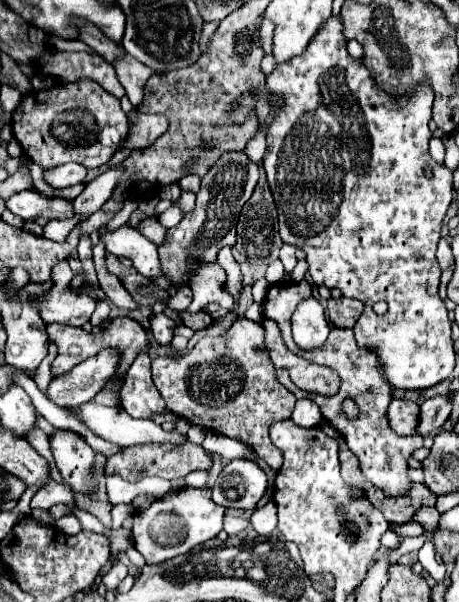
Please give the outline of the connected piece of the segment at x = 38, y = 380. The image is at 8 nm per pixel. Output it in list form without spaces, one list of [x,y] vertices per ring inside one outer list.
[[[51,343],[49,345],[49,355],[37,367],[35,377],[33,378],[39,391],[43,391],[43,393],[47,393],[47,387],[49,387],[49,383],[53,379],[53,375],[51,375],[51,363],[53,363],[53,359],[55,359],[55,347]]]

